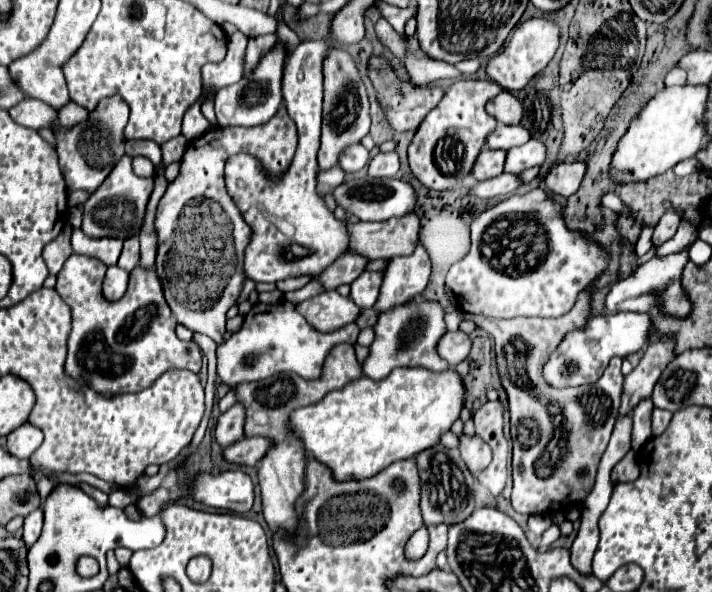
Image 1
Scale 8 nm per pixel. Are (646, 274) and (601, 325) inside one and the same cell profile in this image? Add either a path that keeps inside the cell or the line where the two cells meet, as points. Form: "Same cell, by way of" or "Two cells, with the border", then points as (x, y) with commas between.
Two cells, with the border (605, 313), (615, 314), (619, 311), (630, 311), (648, 313), (649, 315), (651, 315)

